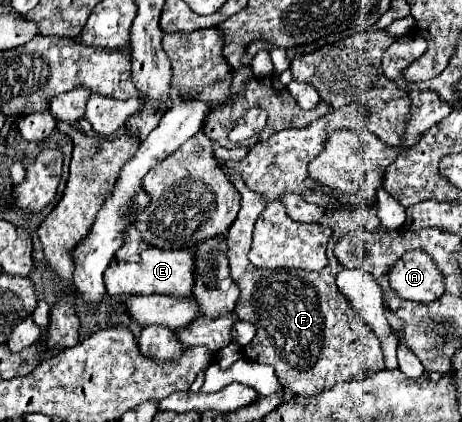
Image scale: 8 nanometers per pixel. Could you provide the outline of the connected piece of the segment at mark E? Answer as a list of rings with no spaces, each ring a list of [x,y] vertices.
[[[149,247],[141,251],[139,263],[119,261],[113,259],[105,271],[105,287],[111,297],[115,295],[175,295],[175,297],[189,297],[193,293],[193,267],[195,267],[195,255],[187,249],[183,251],[163,251]]]

